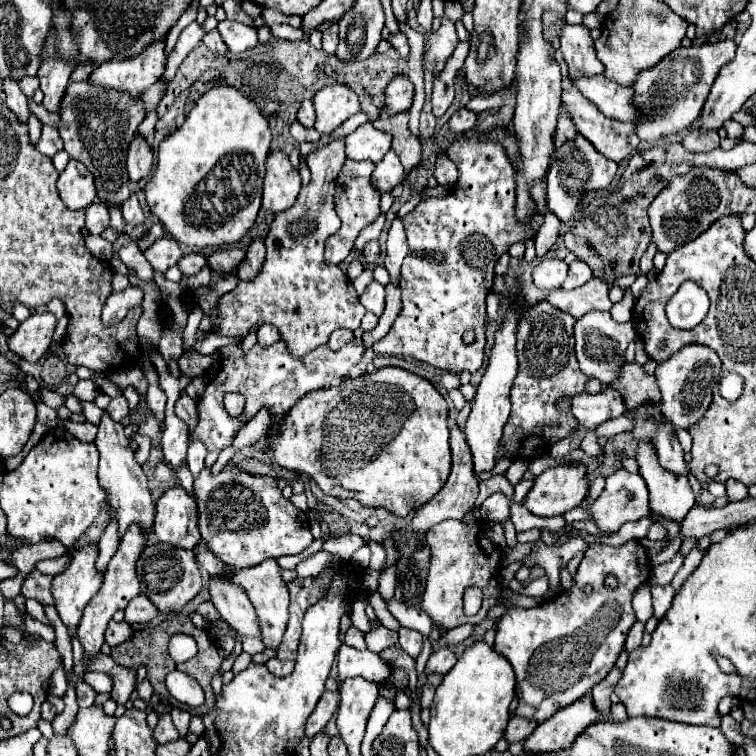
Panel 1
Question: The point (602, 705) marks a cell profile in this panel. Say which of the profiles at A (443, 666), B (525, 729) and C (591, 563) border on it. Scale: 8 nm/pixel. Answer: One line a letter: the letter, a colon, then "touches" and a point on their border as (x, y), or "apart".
A: apart
B: apart
C: touches (602, 679)

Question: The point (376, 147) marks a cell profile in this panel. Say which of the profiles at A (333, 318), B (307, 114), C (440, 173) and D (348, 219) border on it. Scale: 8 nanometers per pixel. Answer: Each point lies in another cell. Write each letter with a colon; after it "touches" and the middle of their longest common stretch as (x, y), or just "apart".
A: touches (344, 149)
B: apart
C: apart
D: touches (361, 160)

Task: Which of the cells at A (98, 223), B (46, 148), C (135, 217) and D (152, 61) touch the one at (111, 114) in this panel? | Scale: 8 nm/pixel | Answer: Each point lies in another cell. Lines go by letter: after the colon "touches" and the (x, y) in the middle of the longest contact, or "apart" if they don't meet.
A: touches (104, 202)
B: touches (60, 138)
C: touches (126, 199)
D: touches (113, 89)

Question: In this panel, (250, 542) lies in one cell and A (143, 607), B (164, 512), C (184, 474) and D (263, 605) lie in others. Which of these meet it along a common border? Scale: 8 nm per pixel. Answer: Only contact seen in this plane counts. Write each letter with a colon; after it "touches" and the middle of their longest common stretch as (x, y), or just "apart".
A: apart
B: touches (198, 516)
C: touches (192, 486)
D: touches (255, 565)

